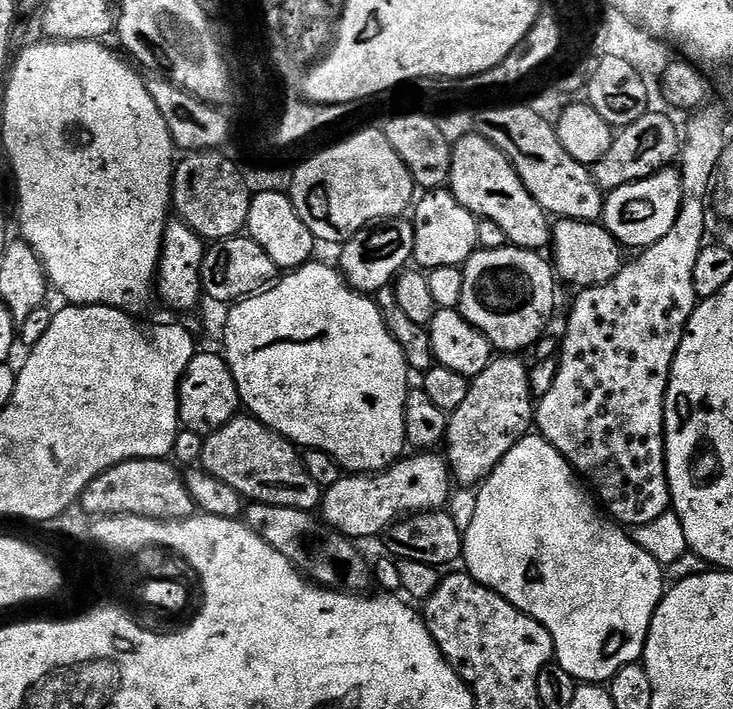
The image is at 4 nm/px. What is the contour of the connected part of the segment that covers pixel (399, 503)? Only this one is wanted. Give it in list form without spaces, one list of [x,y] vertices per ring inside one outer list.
[[[435,451],[412,454],[397,460],[383,472],[341,475],[340,480],[321,495],[321,519],[349,540],[361,542],[367,536],[387,533],[405,516],[443,509],[454,489],[454,481],[447,459],[436,455],[440,454]]]

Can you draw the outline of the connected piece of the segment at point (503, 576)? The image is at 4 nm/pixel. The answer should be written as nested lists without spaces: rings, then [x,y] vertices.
[[[529,434],[522,437],[508,451],[506,458],[502,458],[502,462],[498,462],[498,466],[489,474],[488,479],[479,485],[478,491],[480,493],[476,496],[476,509],[472,512],[472,521],[466,524],[463,529],[462,564],[468,575],[472,576],[479,584],[494,590],[502,598],[506,598],[506,602],[510,602],[518,610],[525,612],[527,616],[533,616],[547,630],[552,639],[555,663],[560,664],[562,670],[566,670],[566,674],[570,674],[577,682],[604,686],[613,680],[615,675],[627,664],[635,664],[643,657],[644,643],[648,637],[650,622],[654,618],[656,607],[660,604],[660,599],[664,597],[666,591],[666,577],[665,569],[661,564],[654,558],[650,558],[650,554],[646,554],[646,550],[642,550],[642,546],[638,546],[636,539],[629,533],[627,536],[624,533],[627,531],[621,525],[609,519],[598,507],[597,501],[591,495],[588,497],[584,493],[583,487],[585,488],[585,485],[578,479],[577,473],[567,458],[549,440],[544,439],[539,434]]]

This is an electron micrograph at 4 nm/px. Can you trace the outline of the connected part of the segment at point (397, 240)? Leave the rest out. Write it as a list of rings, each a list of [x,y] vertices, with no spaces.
[[[393,218],[379,226],[369,226],[344,241],[340,252],[339,271],[356,292],[374,294],[389,287],[409,267],[414,250],[414,230],[408,218]]]

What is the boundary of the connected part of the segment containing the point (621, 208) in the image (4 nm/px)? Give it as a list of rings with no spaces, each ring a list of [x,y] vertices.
[[[669,166],[651,175],[650,178],[636,180],[607,193],[602,223],[621,245],[626,246],[631,240],[632,226],[635,226],[634,234],[642,244],[649,244],[665,237],[673,228],[683,198],[684,191],[679,169]]]

